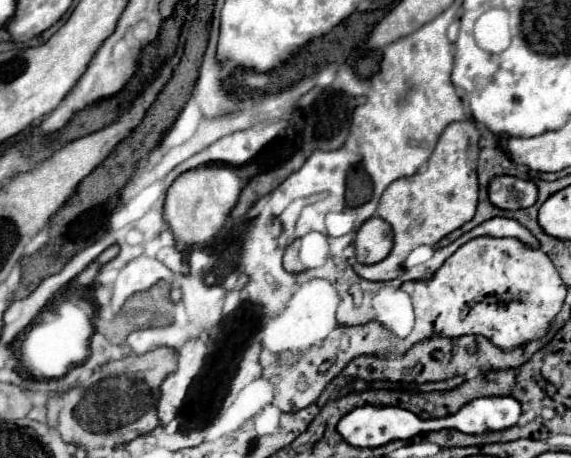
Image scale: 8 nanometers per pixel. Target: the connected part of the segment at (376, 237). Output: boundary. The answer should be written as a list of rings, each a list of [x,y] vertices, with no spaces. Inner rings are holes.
[[[382,218],[366,220],[356,232],[354,248],[360,264],[376,264],[384,260],[392,250],[392,228]]]

